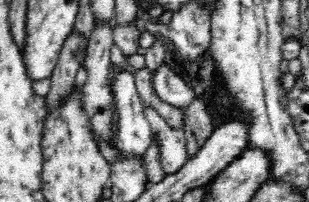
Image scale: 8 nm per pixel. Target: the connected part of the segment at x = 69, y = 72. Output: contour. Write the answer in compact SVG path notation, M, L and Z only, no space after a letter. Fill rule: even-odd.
M73 27L71 33L67 35L65 43L63 43L59 61L50 77L50 90L45 96L47 108L51 105L57 105L63 97L69 95L75 81L75 73L85 63L87 46L88 37L85 37L84 33L79 33Z

